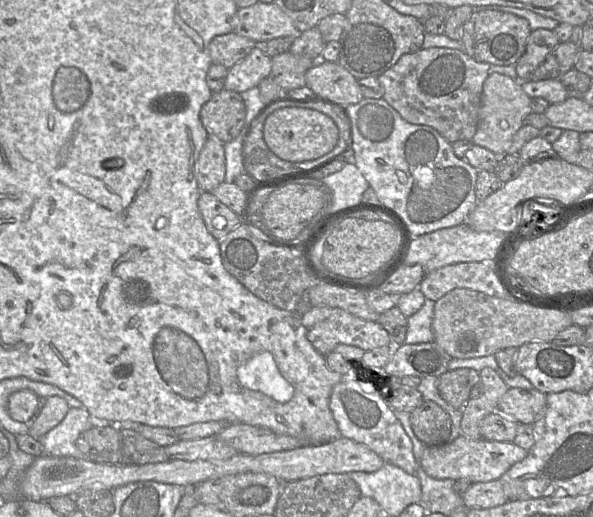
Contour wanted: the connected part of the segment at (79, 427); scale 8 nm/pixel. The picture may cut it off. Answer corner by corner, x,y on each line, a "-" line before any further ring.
70,407
61,423
38,439
43,446
43,456
89,459
89,455
78,449
76,441
83,432
92,427
109,425
113,426
112,422
100,422
87,409

